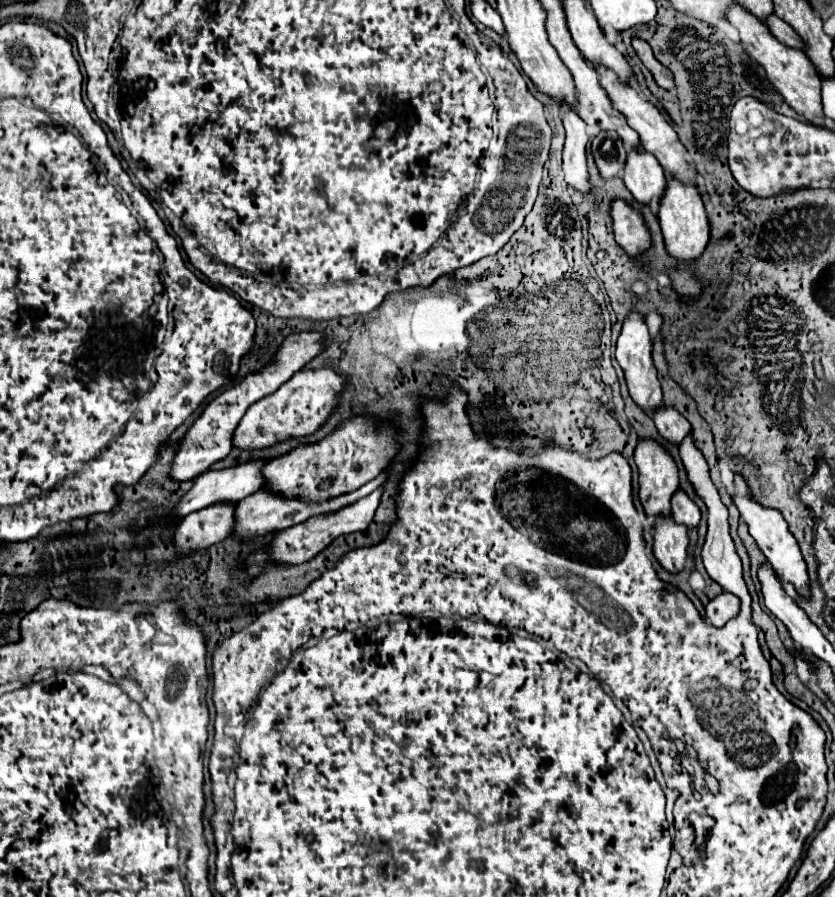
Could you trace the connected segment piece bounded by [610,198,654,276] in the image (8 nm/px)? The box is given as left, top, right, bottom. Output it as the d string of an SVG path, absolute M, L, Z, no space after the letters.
M614 198L610 202L610 216L612 216L612 230L614 238L624 250L624 254L638 262L638 268L646 274L652 274L650 264L642 258L644 252L652 248L652 234L644 222L644 216L640 210L636 210L632 204L628 204L622 198Z

